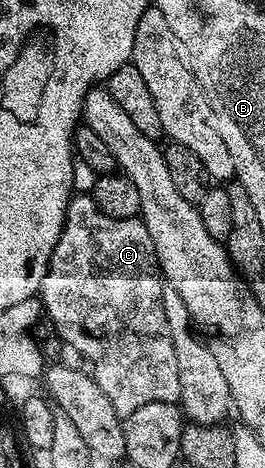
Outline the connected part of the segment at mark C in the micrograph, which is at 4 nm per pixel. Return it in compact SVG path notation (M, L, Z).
M75 194L66 210L66 220L50 258L40 298L45 314L54 322L57 338L71 343L81 358L91 358L96 365L93 377L100 389L104 389L108 401L112 401L112 409L116 409L119 417L136 413L136 409L152 405L152 401L178 403L180 400L180 373L176 369L170 327L164 317L163 286L152 237L141 218L110 217L96 205L93 194Z

